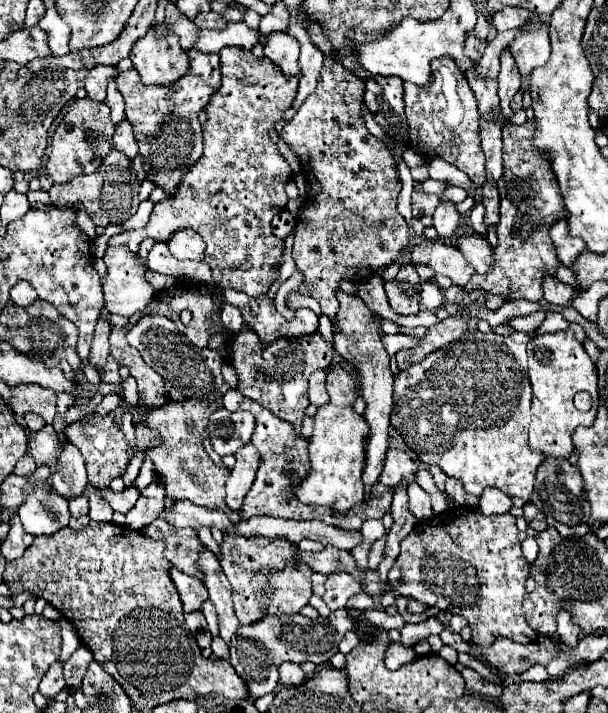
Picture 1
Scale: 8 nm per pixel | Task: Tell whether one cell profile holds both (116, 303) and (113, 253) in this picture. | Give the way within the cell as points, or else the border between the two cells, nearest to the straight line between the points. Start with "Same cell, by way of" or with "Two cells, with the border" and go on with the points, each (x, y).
Same cell, by way of (117, 277)

